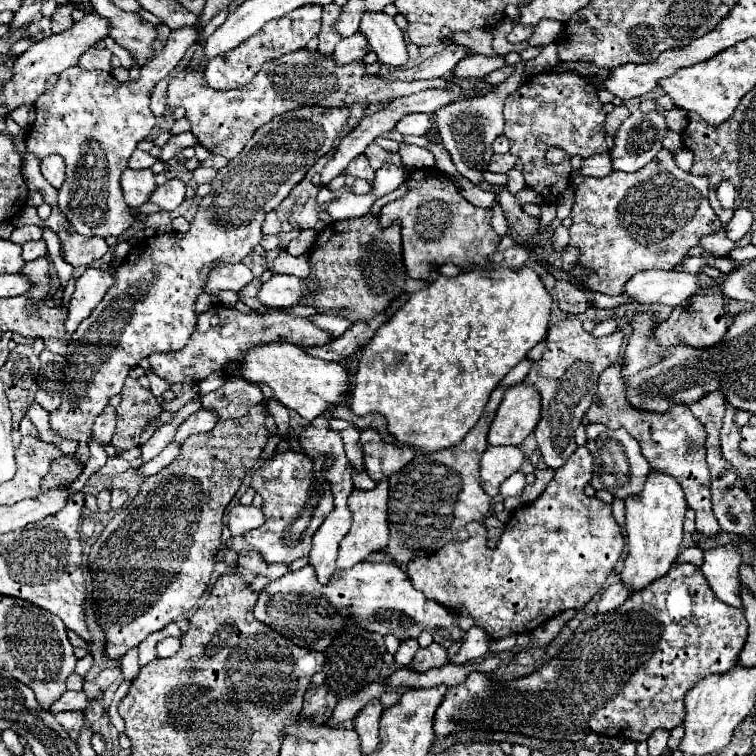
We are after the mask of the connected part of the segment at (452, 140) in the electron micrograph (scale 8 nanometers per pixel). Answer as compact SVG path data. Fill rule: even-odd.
M520 56L520 62L514 66L516 68L514 74L506 82L502 82L494 90L490 90L488 94L446 104L444 108L438 108L434 112L434 126L440 134L444 148L450 152L450 158L452 158L454 166L458 168L458 172L462 176L466 176L472 184L484 182L486 166L490 164L490 158L494 154L492 142L502 134L502 126L504 126L504 120L502 120L504 100L506 100L506 96L516 92L516 88L520 88L522 80L524 80L522 76L524 76L524 62L526 60L528 60L528 56Z

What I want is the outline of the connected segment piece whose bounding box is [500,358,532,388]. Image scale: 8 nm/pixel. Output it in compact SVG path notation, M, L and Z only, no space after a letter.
M524 358L518 366L514 366L514 368L504 376L504 380L500 382L500 386L508 388L508 386L516 386L516 384L520 384L520 382L526 378L526 374L528 374L528 370L530 370L530 366L532 366L532 362Z

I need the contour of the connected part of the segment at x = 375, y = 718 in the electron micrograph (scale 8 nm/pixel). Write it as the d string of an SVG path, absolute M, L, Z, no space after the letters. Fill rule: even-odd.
M378 700L368 702L354 720L354 728L360 736L360 752L370 754L378 748L378 722L384 706Z

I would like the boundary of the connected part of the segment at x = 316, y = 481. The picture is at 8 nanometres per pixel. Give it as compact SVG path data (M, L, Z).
M276 452L264 466L252 472L250 486L264 498L262 512L266 516L264 526L258 530L246 532L246 542L262 554L266 562L284 562L290 564L302 556L308 556L312 550L312 536L332 512L334 500L330 484L324 480L324 474L312 470L314 462L304 452Z

